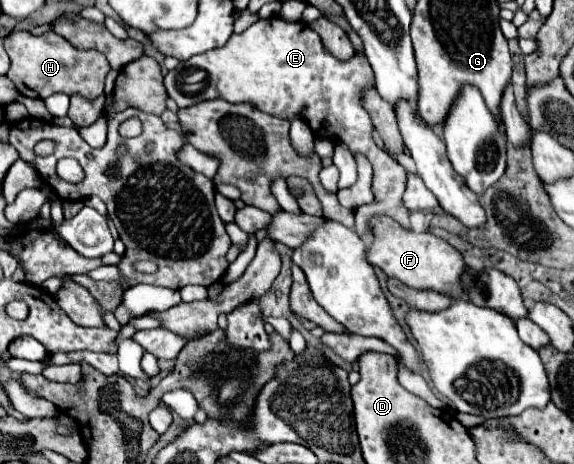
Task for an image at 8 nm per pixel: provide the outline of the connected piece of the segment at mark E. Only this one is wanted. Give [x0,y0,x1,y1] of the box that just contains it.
[164,17,410,239]

